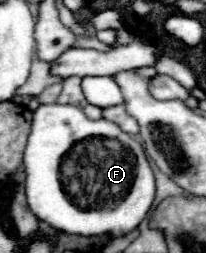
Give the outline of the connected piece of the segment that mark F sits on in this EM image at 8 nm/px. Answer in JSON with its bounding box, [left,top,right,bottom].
[24,105,156,237]

